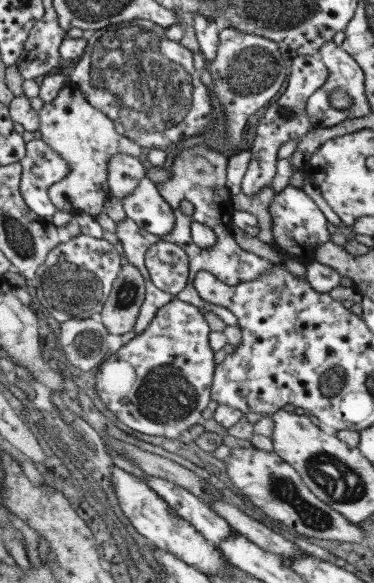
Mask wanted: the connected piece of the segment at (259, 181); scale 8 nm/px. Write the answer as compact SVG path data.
M296 56L296 59L289 61L291 73L288 77L288 86L283 95L270 103L268 110L261 115L258 122L256 137L252 146L248 146L253 152L248 170L244 175L241 192L248 196L256 194L265 186L272 186L272 179L277 173L277 154L282 144L294 138L304 138L308 132L313 130L310 118L306 114L306 104L310 95L314 94L327 81L328 67L317 56Z

